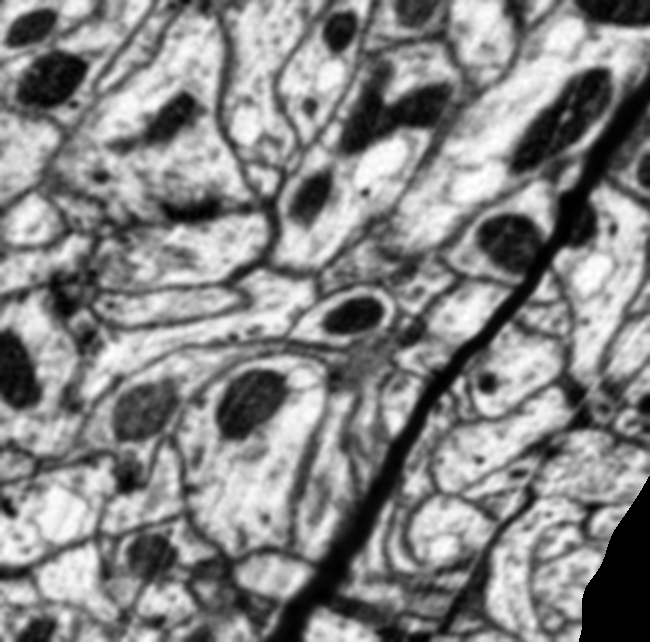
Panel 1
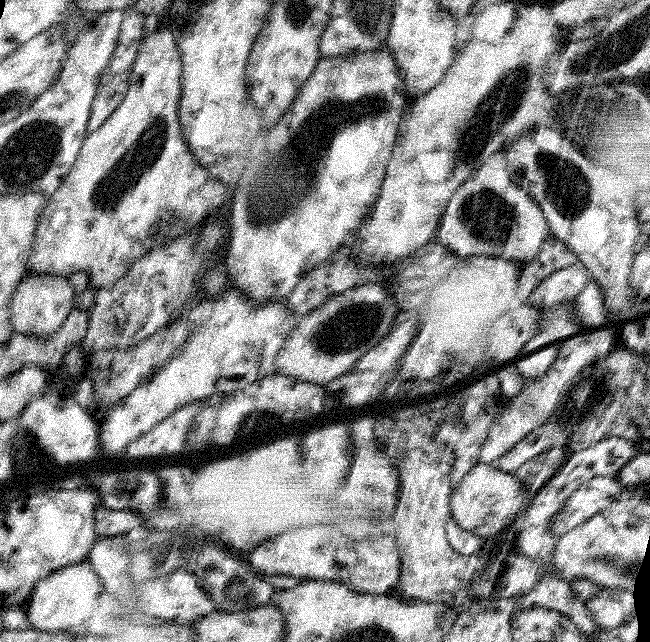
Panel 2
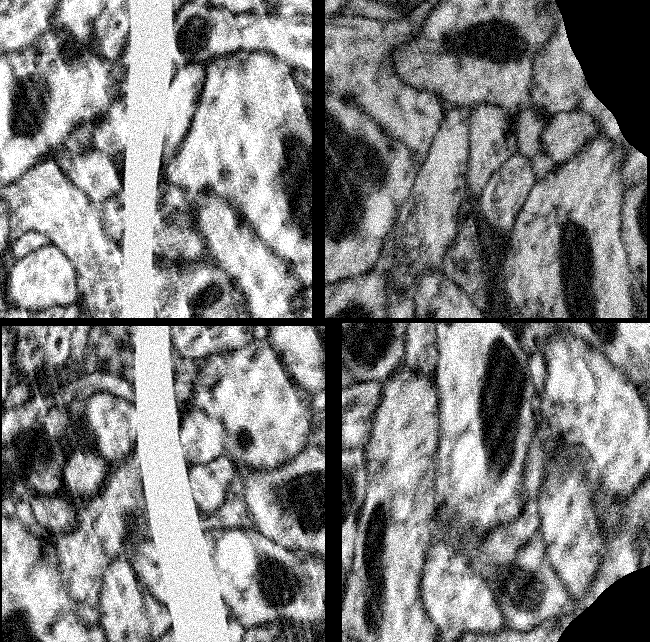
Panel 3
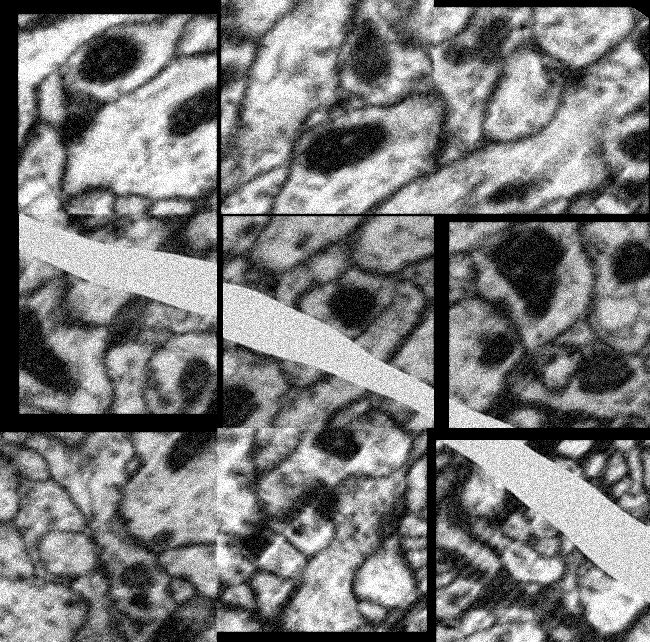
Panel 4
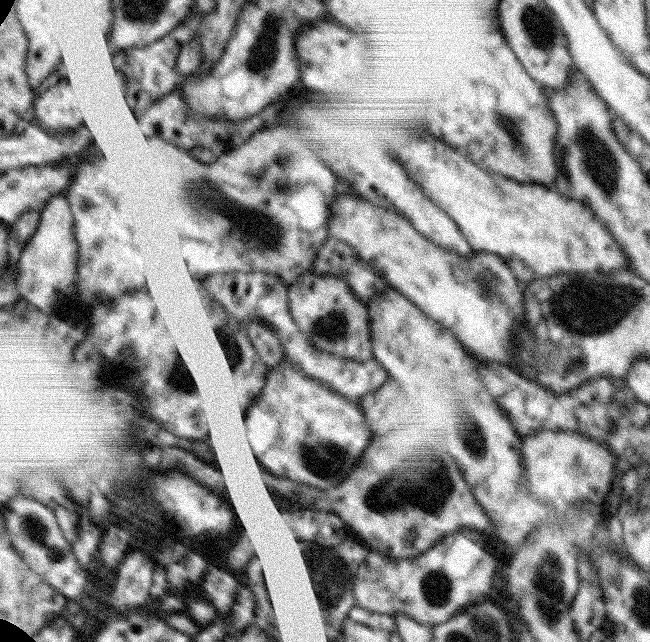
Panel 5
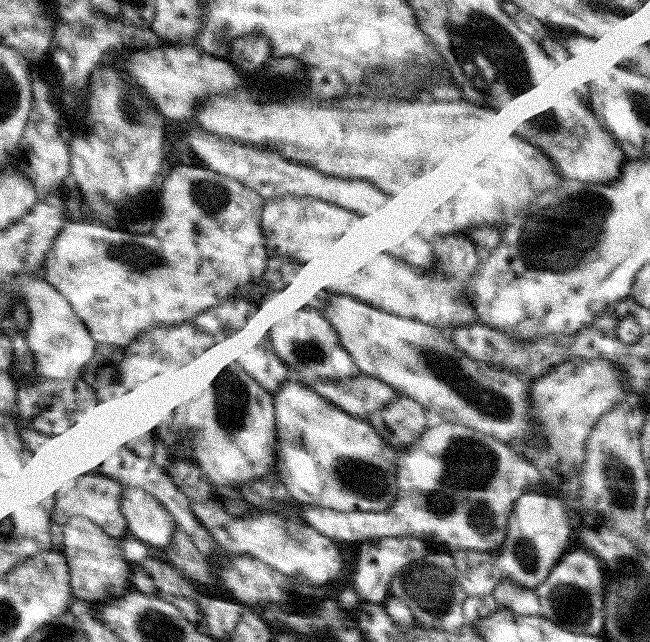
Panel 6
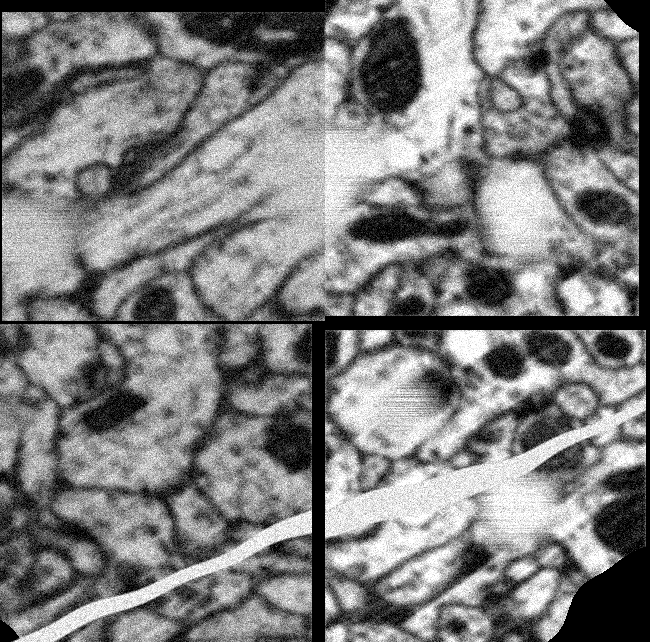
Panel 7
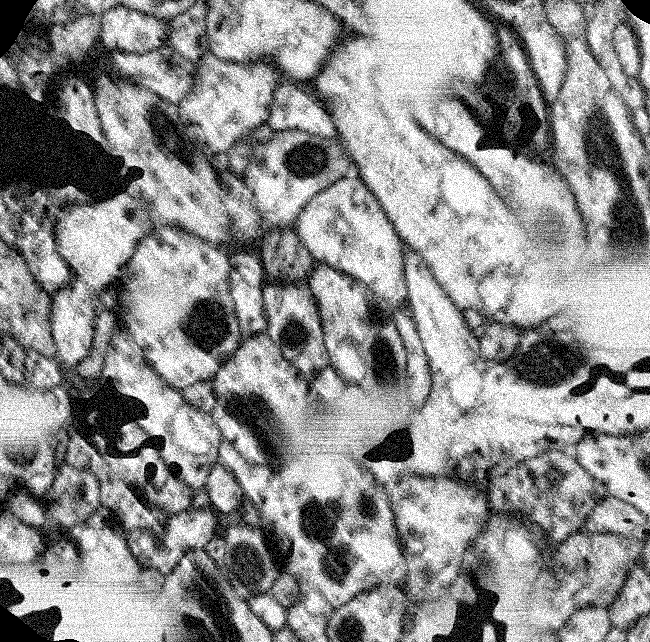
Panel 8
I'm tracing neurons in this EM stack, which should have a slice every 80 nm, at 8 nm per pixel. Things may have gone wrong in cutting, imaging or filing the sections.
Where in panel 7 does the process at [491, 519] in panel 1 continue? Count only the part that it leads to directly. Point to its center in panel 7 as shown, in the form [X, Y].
[304, 595]

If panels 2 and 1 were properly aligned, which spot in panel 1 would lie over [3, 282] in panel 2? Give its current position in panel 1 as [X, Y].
[0, 207]

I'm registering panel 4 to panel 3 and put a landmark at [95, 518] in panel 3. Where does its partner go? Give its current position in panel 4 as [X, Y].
[615, 411]

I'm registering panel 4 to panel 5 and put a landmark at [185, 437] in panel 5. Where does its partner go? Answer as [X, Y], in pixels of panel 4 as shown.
[400, 462]

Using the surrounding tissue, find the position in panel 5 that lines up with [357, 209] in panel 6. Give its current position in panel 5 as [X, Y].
[429, 239]

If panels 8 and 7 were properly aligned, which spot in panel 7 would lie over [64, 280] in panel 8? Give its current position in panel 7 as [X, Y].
[236, 583]

